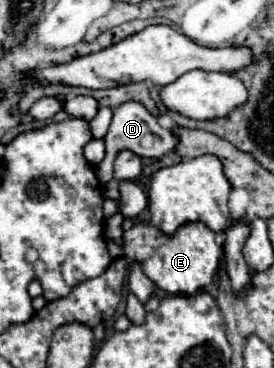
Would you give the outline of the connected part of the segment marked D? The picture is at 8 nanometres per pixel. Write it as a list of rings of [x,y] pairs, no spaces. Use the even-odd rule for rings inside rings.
[[[124,102],[122,106],[116,106],[114,108],[114,114],[112,114],[112,122],[110,122],[110,128],[104,136],[104,142],[106,142],[106,156],[104,160],[96,166],[96,176],[102,184],[108,184],[112,180],[112,166],[114,166],[114,160],[120,152],[124,150],[130,150],[134,152],[136,156],[142,156],[142,158],[160,158],[164,154],[170,154],[178,142],[178,138],[174,136],[172,130],[164,130],[158,120],[138,102]]]

